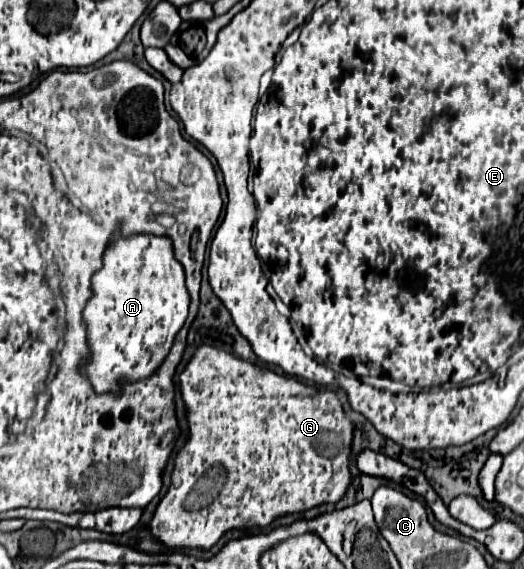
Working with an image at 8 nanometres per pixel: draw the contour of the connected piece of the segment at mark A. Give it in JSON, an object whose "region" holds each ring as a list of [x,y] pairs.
{"region":[[[115,233],[103,255],[103,269],[93,275],[93,297],[83,313],[91,349],[91,361],[83,371],[95,391],[118,393],[119,381],[137,381],[153,375],[183,327],[187,309],[185,273],[179,261],[173,259],[171,239],[155,235],[121,237]]]}

